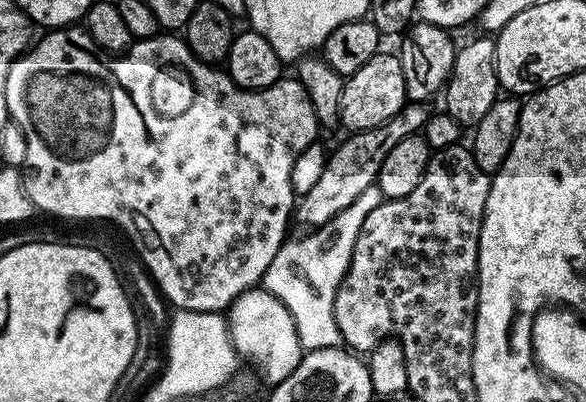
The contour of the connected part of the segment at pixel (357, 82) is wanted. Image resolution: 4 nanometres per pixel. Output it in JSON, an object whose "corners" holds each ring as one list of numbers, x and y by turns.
{"corners":[[380,51,372,59,368,59,368,63,360,67,360,71,343,80,338,120,341,128,346,128,346,131,362,133,366,129,380,127,385,121,392,119,392,115,400,112,407,103,401,56,394,54,393,57,386,51]]}

